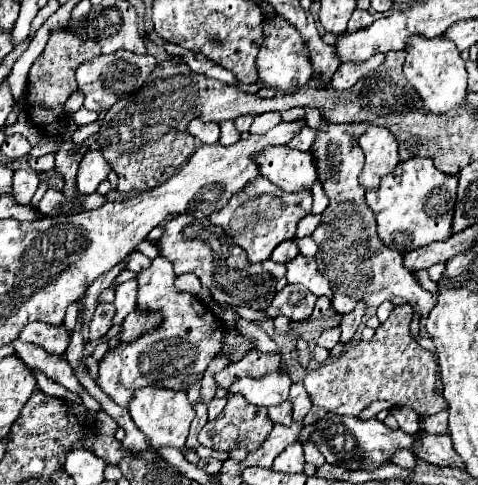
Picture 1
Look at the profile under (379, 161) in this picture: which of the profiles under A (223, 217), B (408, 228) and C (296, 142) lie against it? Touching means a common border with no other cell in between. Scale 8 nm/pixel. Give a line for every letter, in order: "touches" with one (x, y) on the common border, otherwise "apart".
A: apart
B: touches (383, 176)
C: apart

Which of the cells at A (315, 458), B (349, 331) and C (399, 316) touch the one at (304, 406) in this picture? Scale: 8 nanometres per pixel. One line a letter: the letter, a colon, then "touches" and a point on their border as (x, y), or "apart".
A: apart
B: apart
C: touches (307, 392)

